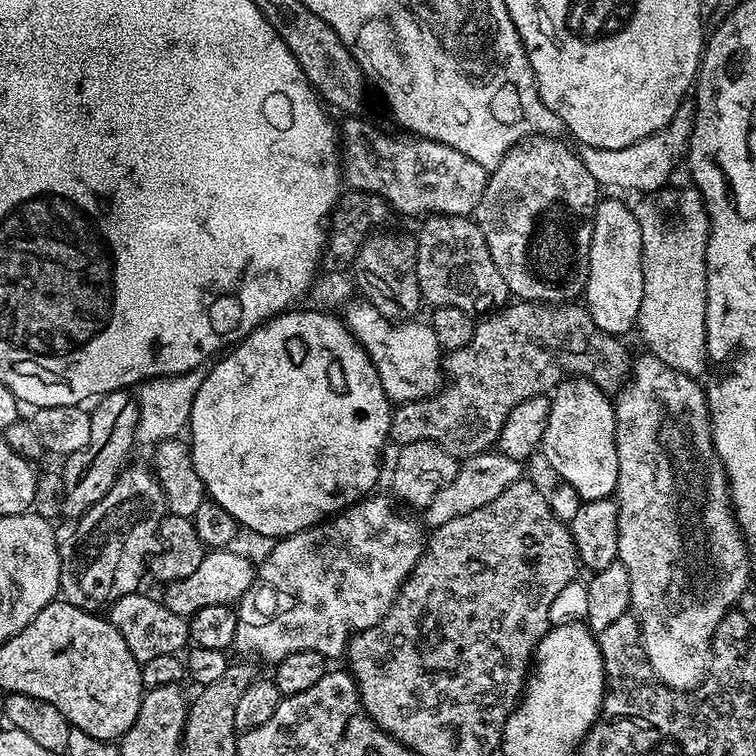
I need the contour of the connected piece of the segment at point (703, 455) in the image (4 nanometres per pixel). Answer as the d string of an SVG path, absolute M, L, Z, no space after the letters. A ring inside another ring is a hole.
M651 354L636 356L632 371L623 388L619 389L614 400L616 409L616 449L618 450L618 482L614 493L620 505L618 510L618 560L626 566L630 574L631 611L640 622L640 642L644 645L644 653L654 670L654 674L667 688L676 688L686 692L704 683L708 675L708 663L712 661L712 639L718 630L718 624L729 610L744 596L748 588L748 579L752 576L752 564L748 554L748 545L736 514L732 507L732 489L728 486L728 475L724 464L720 461L718 450L712 437L712 418L708 415L708 397L705 389L700 388L695 379L670 366L666 366L659 358Z

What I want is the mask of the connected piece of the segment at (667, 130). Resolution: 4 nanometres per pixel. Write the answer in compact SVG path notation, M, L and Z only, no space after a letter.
M686 98L675 111L674 118L654 135L648 135L630 146L618 148L590 147L583 145L581 155L586 157L587 170L597 184L606 187L624 188L638 192L654 192L660 189L670 178L672 168L678 159L687 155L689 138L693 134L693 122L696 121L696 104Z

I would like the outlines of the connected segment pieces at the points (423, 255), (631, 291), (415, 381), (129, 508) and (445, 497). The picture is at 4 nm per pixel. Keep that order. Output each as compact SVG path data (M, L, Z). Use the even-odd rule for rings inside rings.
M429 216L416 236L416 269L421 297L429 305L454 306L479 314L483 308L500 310L509 303L510 293L475 219L466 216Z
M601 199L596 206L588 277L582 293L590 318L594 318L594 322L606 334L617 338L627 337L627 332L635 329L640 319L643 289L642 230L639 229L636 213L620 200Z
M363 298L353 299L343 309L342 319L374 362L374 370L378 370L382 390L393 405L424 400L436 395L444 387L446 368L442 363L442 349L431 323L387 320L382 314L378 314L373 304Z
M125 467L114 486L110 486L110 490L106 490L106 494L75 521L76 529L69 534L68 541L60 544L60 592L69 604L85 610L100 610L141 587L140 579L144 572L146 576L146 565L158 548L160 523L168 512L159 480L147 467L144 468Z
M499 450L480 452L476 456L469 456L457 467L454 482L450 486L442 486L438 494L434 494L434 502L430 502L422 509L422 524L425 529L431 530L450 522L450 518L462 518L462 514L470 514L474 510L482 510L502 490L514 486L525 475L525 465L521 461L502 454Z

